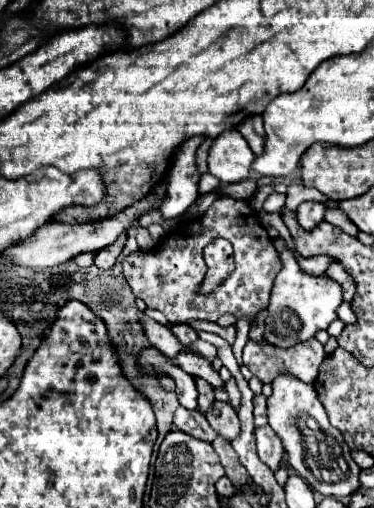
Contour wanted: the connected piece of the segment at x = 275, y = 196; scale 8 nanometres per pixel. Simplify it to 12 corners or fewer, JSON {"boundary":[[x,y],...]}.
{"boundary":[[273,192],[263,203],[267,212],[279,212],[286,196]]}

